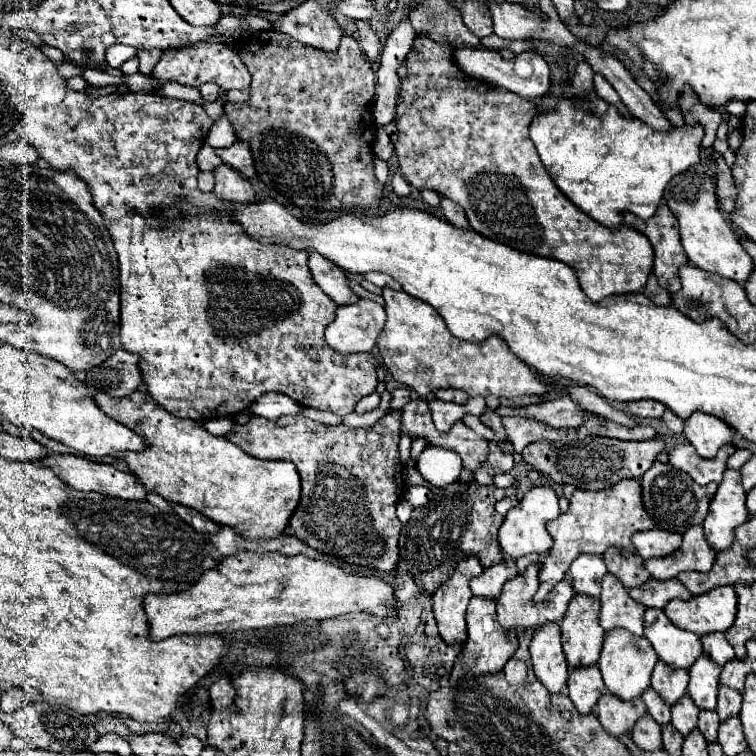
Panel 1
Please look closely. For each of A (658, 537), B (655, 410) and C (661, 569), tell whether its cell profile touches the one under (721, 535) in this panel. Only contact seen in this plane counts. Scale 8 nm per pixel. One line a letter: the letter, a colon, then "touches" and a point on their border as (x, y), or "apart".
A: apart
B: apart
C: touches (706, 539)

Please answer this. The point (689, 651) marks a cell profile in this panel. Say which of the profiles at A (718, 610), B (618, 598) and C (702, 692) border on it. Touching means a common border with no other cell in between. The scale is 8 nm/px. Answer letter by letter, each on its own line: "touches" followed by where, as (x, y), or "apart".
A: touches (679, 626)
B: touches (643, 621)
C: touches (695, 660)

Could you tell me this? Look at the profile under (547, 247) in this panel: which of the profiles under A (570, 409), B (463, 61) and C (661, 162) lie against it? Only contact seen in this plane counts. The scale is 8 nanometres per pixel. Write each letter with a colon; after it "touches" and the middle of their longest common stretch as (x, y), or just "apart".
A: apart
B: touches (486, 80)
C: touches (559, 188)

